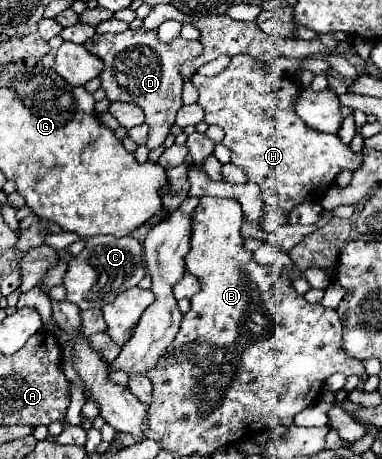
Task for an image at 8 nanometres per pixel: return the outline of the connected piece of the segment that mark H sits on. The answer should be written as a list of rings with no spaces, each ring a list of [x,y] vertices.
[[[235,55],[229,67],[215,75],[193,75],[191,81],[199,91],[199,105],[205,109],[205,121],[225,131],[223,145],[231,149],[231,163],[247,169],[251,181],[261,187],[265,233],[277,231],[287,223],[293,207],[311,201],[319,203],[343,169],[359,169],[361,153],[353,153],[337,135],[321,133],[307,127],[295,113],[295,101],[301,93],[295,75],[273,73],[253,57]]]

